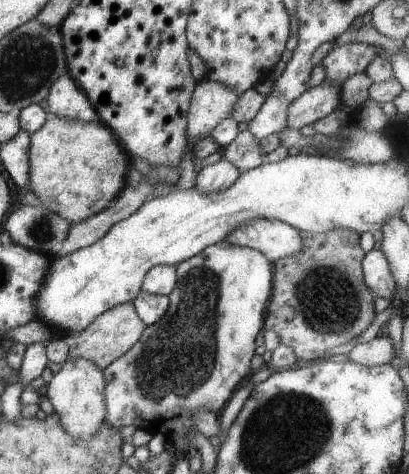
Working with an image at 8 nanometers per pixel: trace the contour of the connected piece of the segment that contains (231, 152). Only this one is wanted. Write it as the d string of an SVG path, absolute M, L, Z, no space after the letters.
M248 131L238 132L228 146L219 149L222 159L233 164L240 172L260 166L265 161L265 156L260 152L258 140Z

